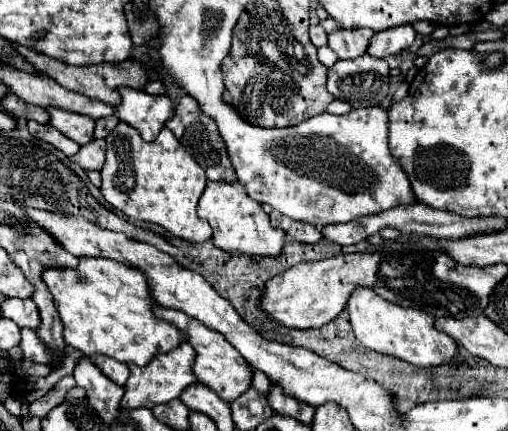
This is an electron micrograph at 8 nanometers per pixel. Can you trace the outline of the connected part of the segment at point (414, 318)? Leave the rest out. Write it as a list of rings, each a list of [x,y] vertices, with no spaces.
[[[355,289],[347,309],[355,339],[375,353],[407,361],[415,367],[437,367],[443,363],[453,363],[457,355],[457,343],[433,327],[431,315],[385,301],[373,289]]]

